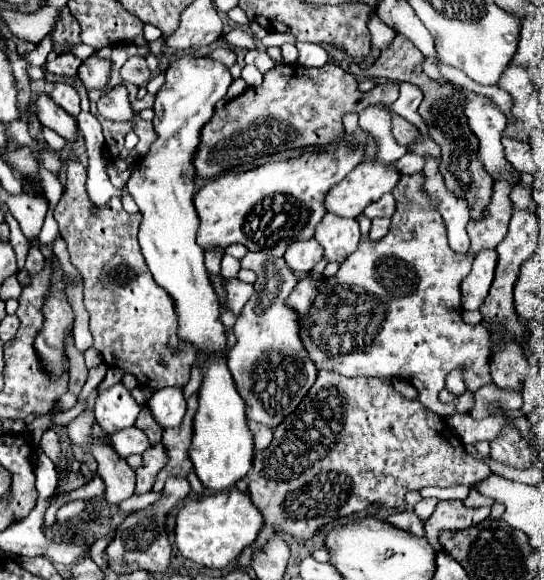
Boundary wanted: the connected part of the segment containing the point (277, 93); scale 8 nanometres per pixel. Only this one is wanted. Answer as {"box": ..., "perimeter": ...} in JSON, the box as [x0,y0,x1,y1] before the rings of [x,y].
{"box":[195,63,419,179],"perimeter":[[[325,63],[323,67],[275,65],[263,75],[259,87],[249,87],[243,95],[217,109],[211,121],[203,127],[199,133],[199,151],[195,153],[195,175],[199,179],[211,179],[265,155],[275,155],[287,149],[331,145],[345,135],[343,115],[361,113],[369,105],[387,107],[393,125],[391,133],[397,145],[407,147],[417,141],[419,131],[391,109],[397,97],[399,87],[395,83],[375,85],[371,91],[361,93],[353,75],[335,63]]]}

